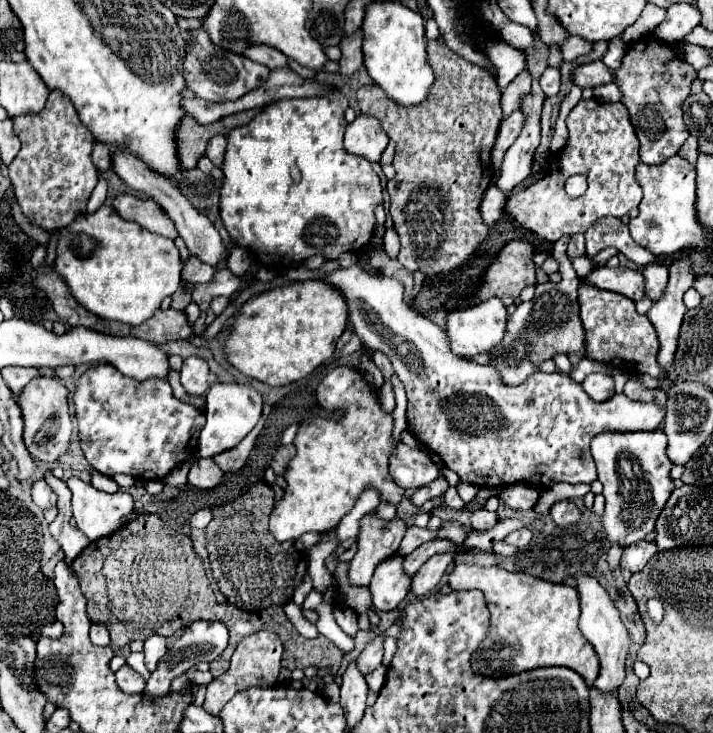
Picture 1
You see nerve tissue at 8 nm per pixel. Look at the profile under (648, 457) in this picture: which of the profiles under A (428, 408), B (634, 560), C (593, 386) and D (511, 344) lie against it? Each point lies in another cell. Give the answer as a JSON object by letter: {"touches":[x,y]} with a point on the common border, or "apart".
{"A":{"touches":[612,431]},"B":{"touches":[633,544]},"C":"apart","D":"apart"}

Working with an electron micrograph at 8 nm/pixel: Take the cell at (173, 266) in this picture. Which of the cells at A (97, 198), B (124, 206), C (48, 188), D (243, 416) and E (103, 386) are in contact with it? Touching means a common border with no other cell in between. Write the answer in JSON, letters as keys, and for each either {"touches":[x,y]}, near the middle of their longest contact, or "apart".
{"A":{"touches":[96,210]},"B":{"touches":[138,224]},"C":{"touches":[71,221]},"D":"apart","E":"apart"}

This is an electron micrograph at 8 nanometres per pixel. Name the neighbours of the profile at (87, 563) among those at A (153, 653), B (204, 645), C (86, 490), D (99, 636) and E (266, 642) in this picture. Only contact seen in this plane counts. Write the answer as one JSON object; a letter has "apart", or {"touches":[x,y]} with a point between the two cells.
{"A":{"touches":[156,633]},"B":{"touches":[216,621]},"C":{"touches":[115,531]},"D":{"touches":[107,628]},"E":{"touches":[248,636]}}

